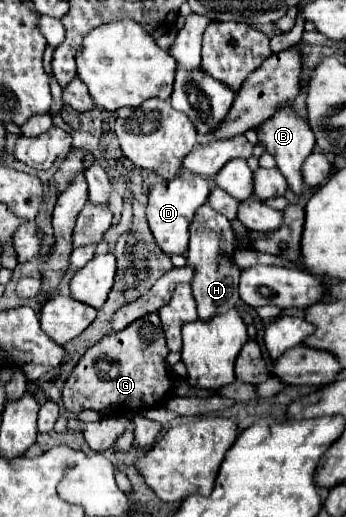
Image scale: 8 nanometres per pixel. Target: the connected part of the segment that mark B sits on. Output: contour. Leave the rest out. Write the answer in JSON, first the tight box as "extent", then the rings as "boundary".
{"extent":[258,105,314,193],"boundary":[[[282,105],[268,121],[264,121],[258,129],[258,141],[260,145],[276,159],[278,169],[282,171],[282,175],[286,177],[290,189],[294,193],[302,193],[304,191],[304,181],[302,181],[302,163],[306,161],[306,157],[314,151],[314,133],[310,131],[306,119],[302,119],[290,105]]]}

